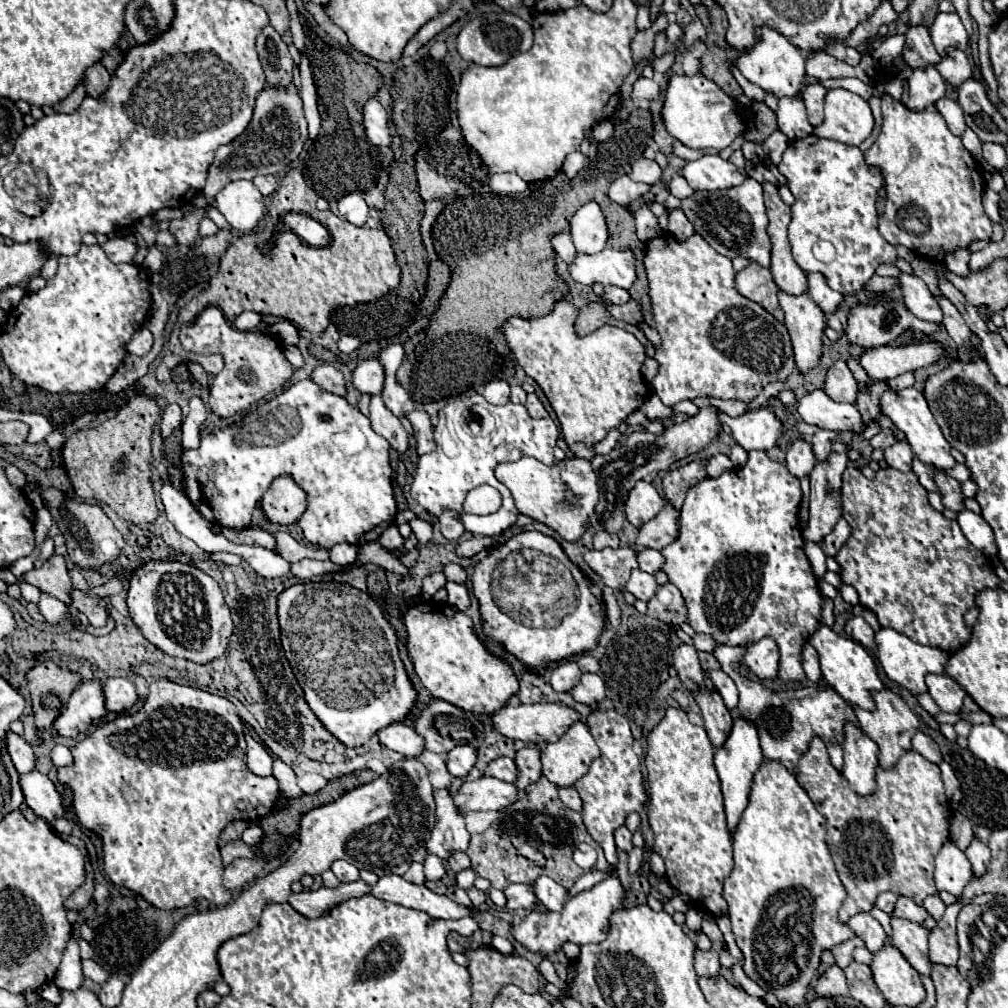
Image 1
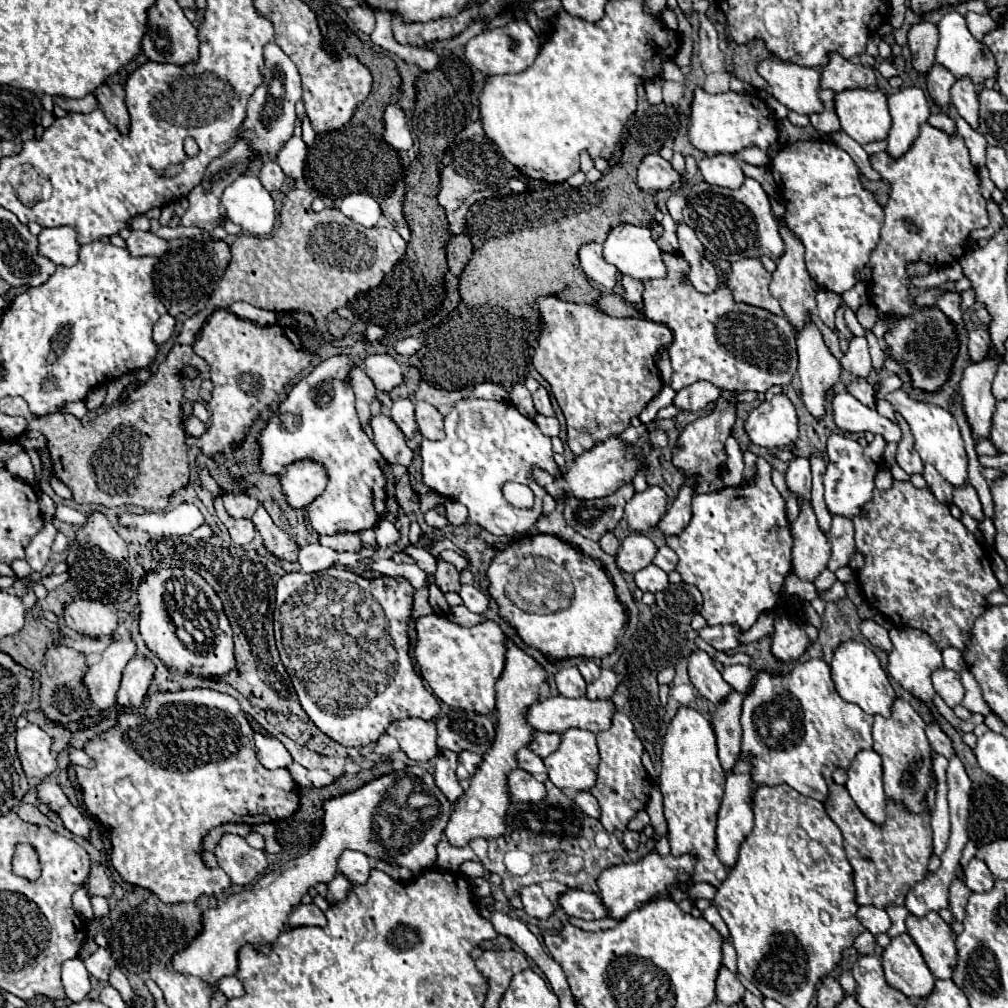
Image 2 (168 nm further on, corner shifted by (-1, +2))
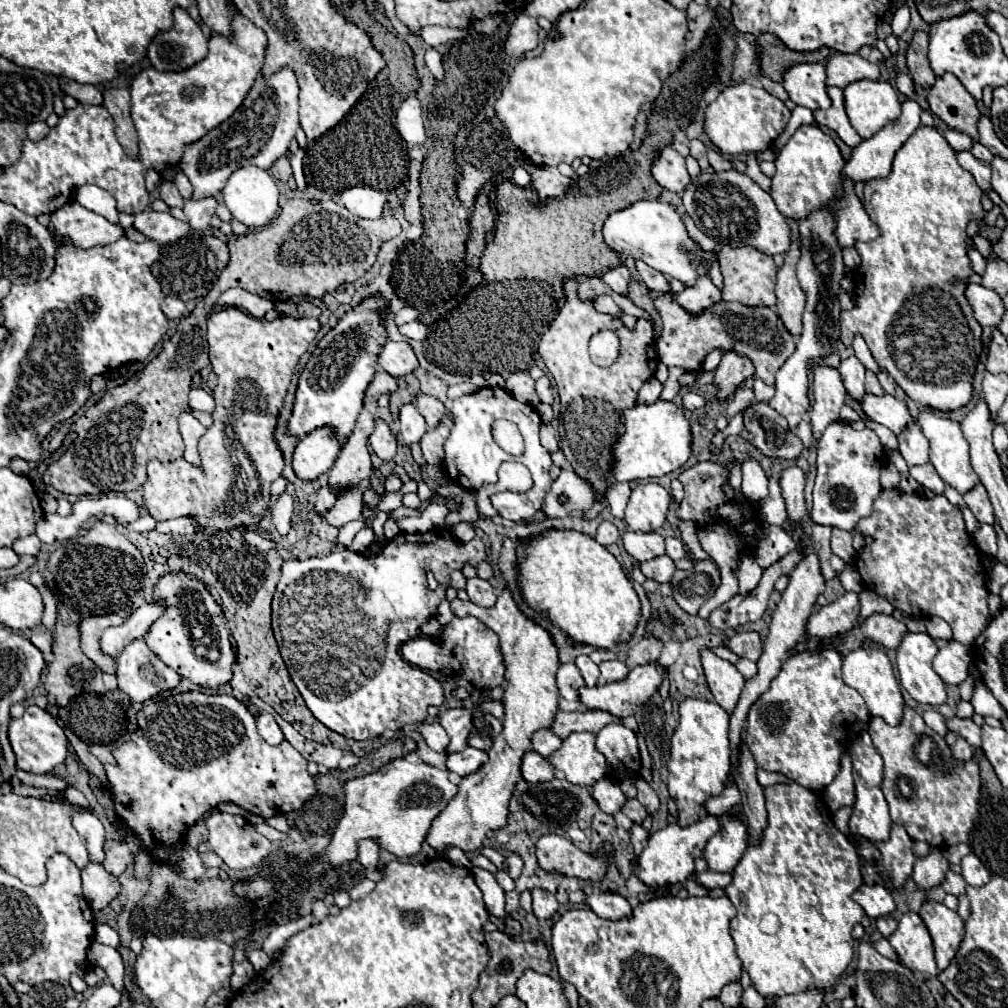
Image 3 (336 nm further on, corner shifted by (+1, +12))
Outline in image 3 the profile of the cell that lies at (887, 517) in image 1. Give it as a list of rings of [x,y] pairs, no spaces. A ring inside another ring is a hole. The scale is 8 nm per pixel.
[[[882,489],[882,495],[874,501],[874,513],[860,521],[856,531],[874,539],[872,545],[864,547],[858,555],[856,569],[866,587],[888,599],[894,609],[900,609],[914,619],[926,619],[932,615],[944,619],[952,627],[954,639],[964,645],[972,645],[976,637],[986,629],[990,621],[986,569],[982,565],[980,551],[976,555],[976,545],[964,527],[962,511],[954,509],[944,495],[926,499],[920,495],[898,495],[894,489]]]

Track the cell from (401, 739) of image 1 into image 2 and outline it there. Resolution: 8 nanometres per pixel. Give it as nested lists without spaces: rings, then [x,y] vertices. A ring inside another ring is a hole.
[[[402,719],[392,723],[386,731],[398,739],[400,749],[414,761],[428,761],[438,755],[436,747],[436,727],[424,719]]]

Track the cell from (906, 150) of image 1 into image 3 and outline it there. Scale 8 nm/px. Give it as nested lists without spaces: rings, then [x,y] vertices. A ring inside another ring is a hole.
[[[918,127],[898,149],[892,173],[886,179],[868,181],[868,185],[864,185],[864,207],[880,233],[868,243],[854,243],[862,265],[856,269],[854,309],[842,311],[840,339],[846,347],[852,347],[854,337],[862,335],[876,363],[912,401],[942,413],[956,411],[970,403],[974,391],[972,379],[982,353],[982,325],[976,321],[964,295],[966,279],[974,275],[968,257],[966,227],[972,219],[986,215],[980,197],[982,191],[972,173],[958,165],[948,141],[932,127]]]

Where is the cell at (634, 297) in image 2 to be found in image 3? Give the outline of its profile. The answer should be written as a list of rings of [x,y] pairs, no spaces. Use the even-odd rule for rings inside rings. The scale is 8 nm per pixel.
[[[638,261],[636,267],[638,267],[638,273],[642,277],[642,283],[646,283],[652,293],[668,293],[670,291],[670,281],[660,271],[652,269],[644,261]]]

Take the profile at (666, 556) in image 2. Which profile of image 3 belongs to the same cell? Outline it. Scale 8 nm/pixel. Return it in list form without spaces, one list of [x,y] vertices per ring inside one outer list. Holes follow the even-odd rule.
[[[668,537],[668,539],[666,539],[666,555],[672,557],[674,561],[676,561],[676,559],[684,559],[684,557],[686,557],[686,549],[684,549],[682,541],[676,539],[676,537]]]

